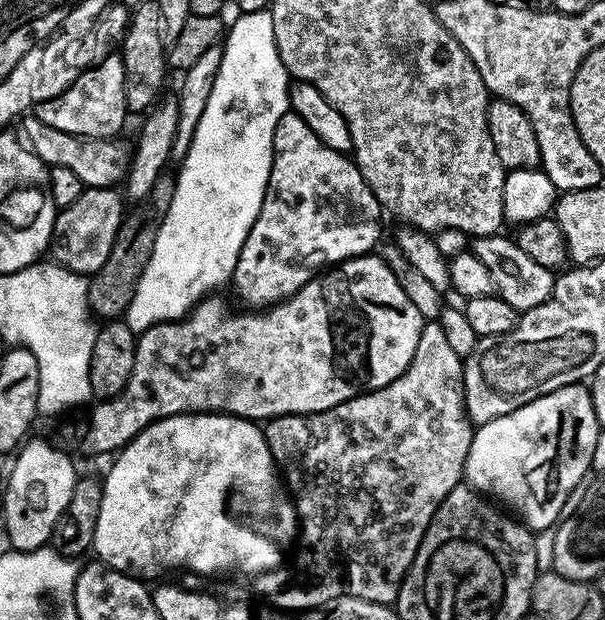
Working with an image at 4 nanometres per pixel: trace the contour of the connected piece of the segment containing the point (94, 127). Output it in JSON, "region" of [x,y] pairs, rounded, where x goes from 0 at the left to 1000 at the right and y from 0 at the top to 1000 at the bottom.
{"region":[[[182,85],[145,108],[98,155],[60,165],[55,182],[74,195],[74,202],[88,202],[88,208],[101,208],[101,215],[132,218],[136,224],[180,224],[195,219],[203,197],[213,190],[202,87]]]}

